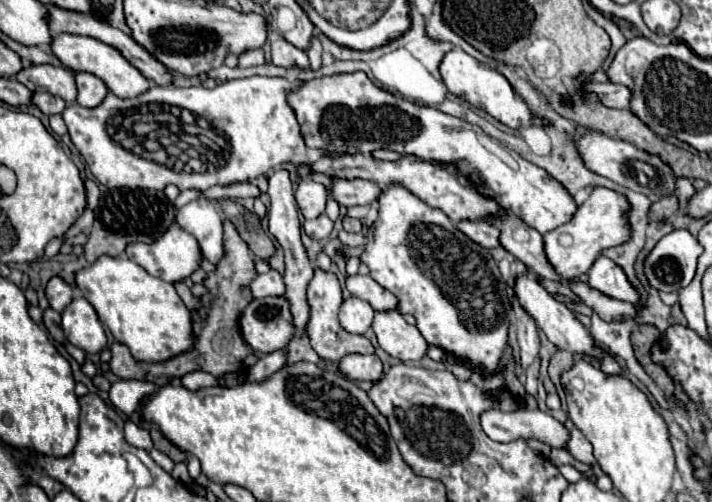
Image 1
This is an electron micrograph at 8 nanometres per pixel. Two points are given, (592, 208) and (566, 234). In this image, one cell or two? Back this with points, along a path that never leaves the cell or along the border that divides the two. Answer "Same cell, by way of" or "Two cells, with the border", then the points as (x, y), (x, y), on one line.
Same cell, by way of (584, 222)

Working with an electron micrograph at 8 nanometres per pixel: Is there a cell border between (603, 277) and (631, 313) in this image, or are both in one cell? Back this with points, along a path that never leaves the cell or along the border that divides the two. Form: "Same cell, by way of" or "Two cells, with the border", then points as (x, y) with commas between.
Two cells, with the border (587, 283), (592, 290), (597, 290), (600, 294), (607, 295), (608, 298), (618, 299), (619, 301), (634, 304)

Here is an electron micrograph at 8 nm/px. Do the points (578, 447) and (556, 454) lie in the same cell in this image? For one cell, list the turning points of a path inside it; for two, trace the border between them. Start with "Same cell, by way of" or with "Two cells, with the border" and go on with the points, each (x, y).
Two cells, with the border (567, 448), (567, 451), (577, 461), (587, 464), (592, 468)

